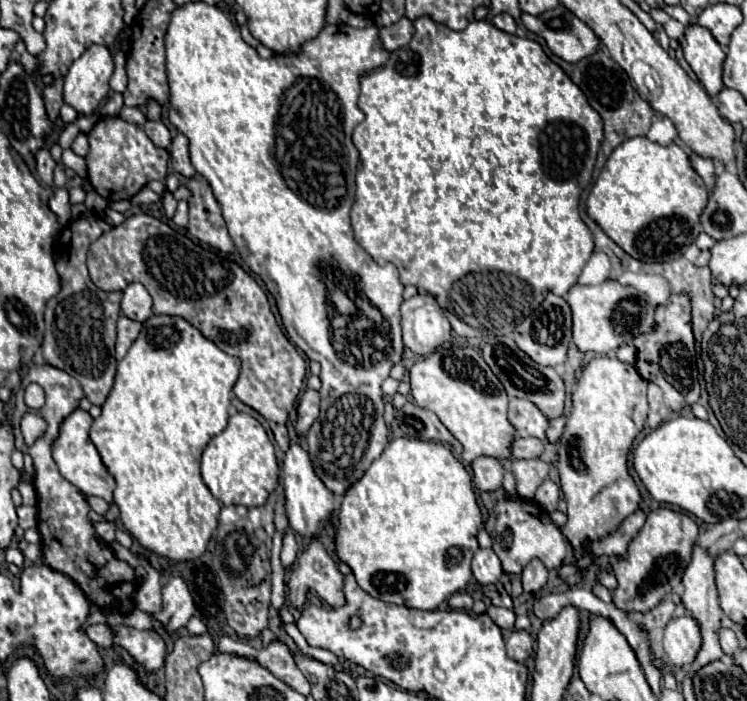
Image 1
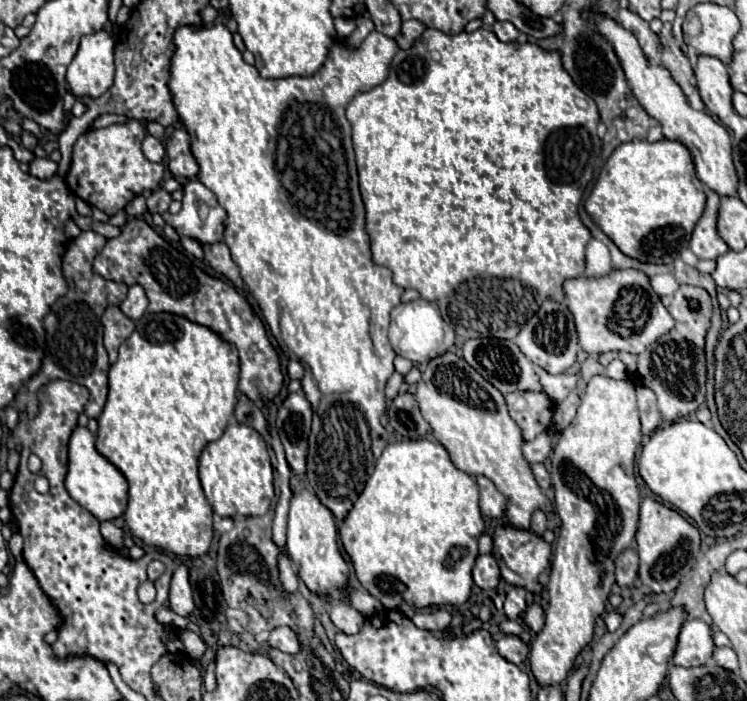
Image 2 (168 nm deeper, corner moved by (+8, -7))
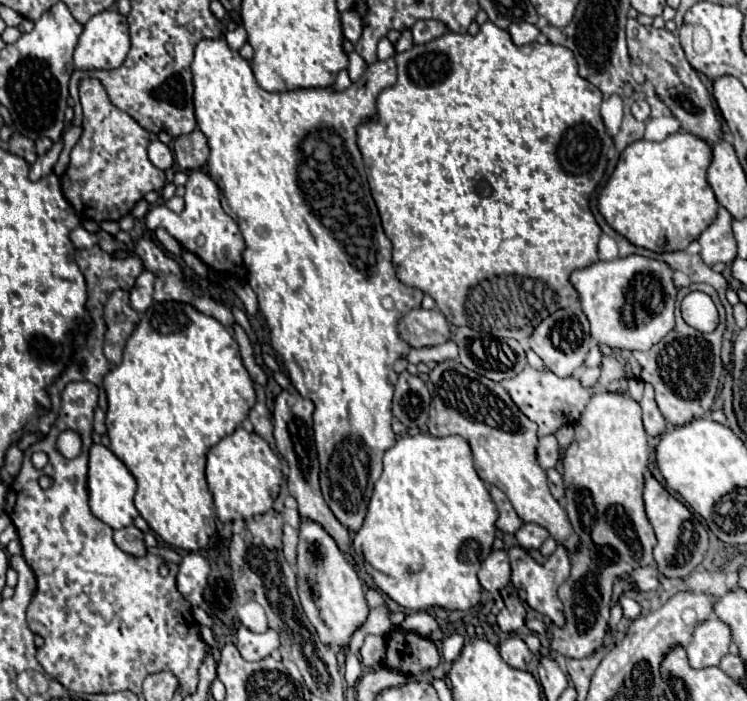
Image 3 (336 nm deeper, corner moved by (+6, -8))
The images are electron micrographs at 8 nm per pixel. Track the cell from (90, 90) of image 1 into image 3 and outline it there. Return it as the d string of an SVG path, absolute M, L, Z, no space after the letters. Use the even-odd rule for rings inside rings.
M102 11L96 13L86 25L78 39L76 51L74 51L74 67L78 71L96 71L96 69L118 69L122 61L126 59L126 53L130 49L130 35L128 35L128 23L126 17L118 11Z

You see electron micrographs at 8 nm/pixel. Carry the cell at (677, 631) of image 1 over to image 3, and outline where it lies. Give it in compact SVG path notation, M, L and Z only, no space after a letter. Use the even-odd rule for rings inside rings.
M716 617L706 619L694 629L692 641L686 647L688 661L694 669L718 665L720 659L728 653L728 645L730 645L728 625Z

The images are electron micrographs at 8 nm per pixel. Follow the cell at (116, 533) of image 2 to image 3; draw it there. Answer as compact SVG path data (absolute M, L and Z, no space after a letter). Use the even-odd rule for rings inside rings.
M134 525L126 527L126 529L120 529L120 531L114 531L114 543L134 555L134 557L142 557L146 555L146 547L144 547L144 533L140 529L136 529Z

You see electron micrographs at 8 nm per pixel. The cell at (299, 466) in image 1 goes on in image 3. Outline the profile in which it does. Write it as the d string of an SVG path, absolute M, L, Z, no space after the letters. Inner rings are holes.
M302 519L298 527L298 577L306 581L306 587L314 595L316 605L316 619L312 625L316 627L322 643L330 647L344 647L348 645L352 633L366 621L368 605L364 599L364 589L356 569L346 561L344 553L338 549L336 541L318 525L316 521Z

